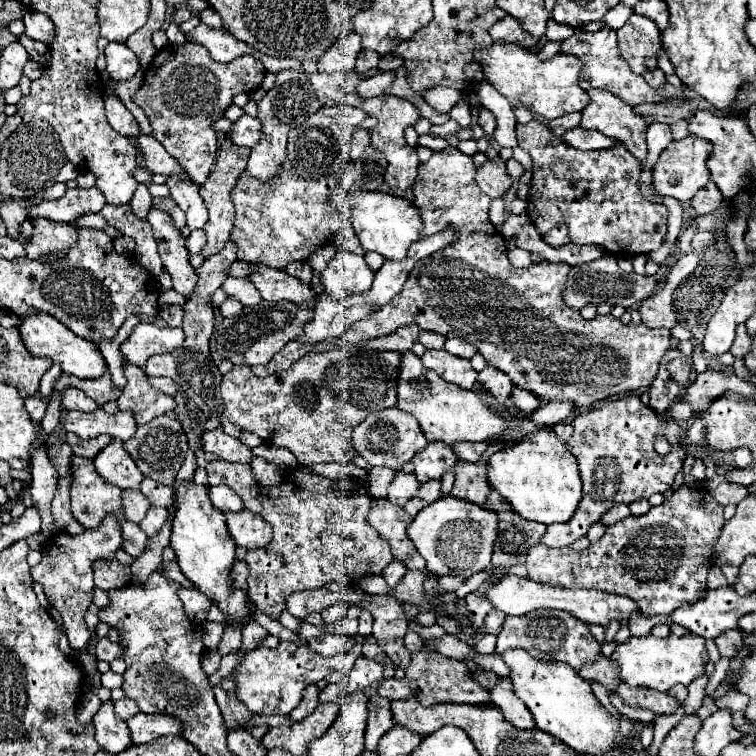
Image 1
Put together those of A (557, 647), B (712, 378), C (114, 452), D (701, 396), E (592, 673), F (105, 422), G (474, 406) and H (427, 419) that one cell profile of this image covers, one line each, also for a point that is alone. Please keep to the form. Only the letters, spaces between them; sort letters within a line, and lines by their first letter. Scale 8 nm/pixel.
A
B D
C
E
F
G H

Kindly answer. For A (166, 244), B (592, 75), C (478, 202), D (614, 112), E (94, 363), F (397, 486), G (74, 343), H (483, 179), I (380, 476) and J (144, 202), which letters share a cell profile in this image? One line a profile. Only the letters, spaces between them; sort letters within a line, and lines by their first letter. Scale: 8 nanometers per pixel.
A
B
C
D
E G
F
H
I
J

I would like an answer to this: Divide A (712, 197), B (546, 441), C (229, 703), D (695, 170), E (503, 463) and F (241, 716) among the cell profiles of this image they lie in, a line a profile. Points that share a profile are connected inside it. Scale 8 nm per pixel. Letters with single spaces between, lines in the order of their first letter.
A
B E
C F
D

